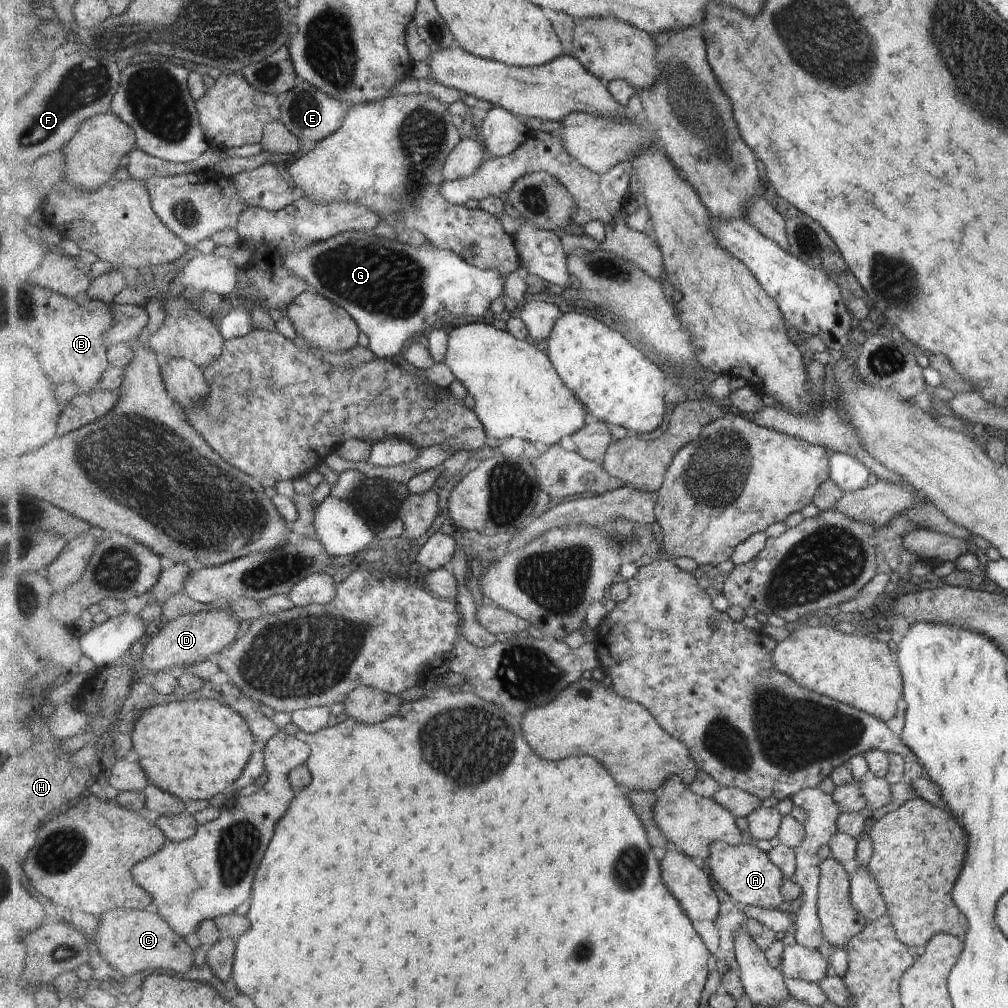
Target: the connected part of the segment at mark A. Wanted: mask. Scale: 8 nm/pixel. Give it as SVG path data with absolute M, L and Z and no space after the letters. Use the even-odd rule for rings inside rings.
M719 841L712 844L710 849L708 866L711 876L742 906L777 909L784 900L798 900L801 892L799 885L794 879L785 879L782 868L756 845L744 844L734 847Z

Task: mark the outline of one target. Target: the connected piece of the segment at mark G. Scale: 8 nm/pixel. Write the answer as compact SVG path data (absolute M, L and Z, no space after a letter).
M352 230L348 233L341 233L337 236L331 237L328 241L321 241L317 244L311 245L298 253L291 253L285 260L285 266L290 270L292 275L297 278L303 279L306 283L309 283L314 291L326 296L330 301L333 301L336 305L347 309L347 312L351 313L355 322L359 325L362 332L369 338L369 348L378 356L379 359L391 359L395 355L403 352L403 344L407 344L415 334L419 332L427 332L431 330L445 314L457 314L457 316L485 316L489 306L493 304L493 300L502 298L506 292L506 276L501 271L483 270L473 266L471 263L463 260L456 252L441 250L433 245L427 245L422 247L411 248L411 246L405 246L401 242L391 242L391 240L385 240L380 238L373 231L358 231Z

